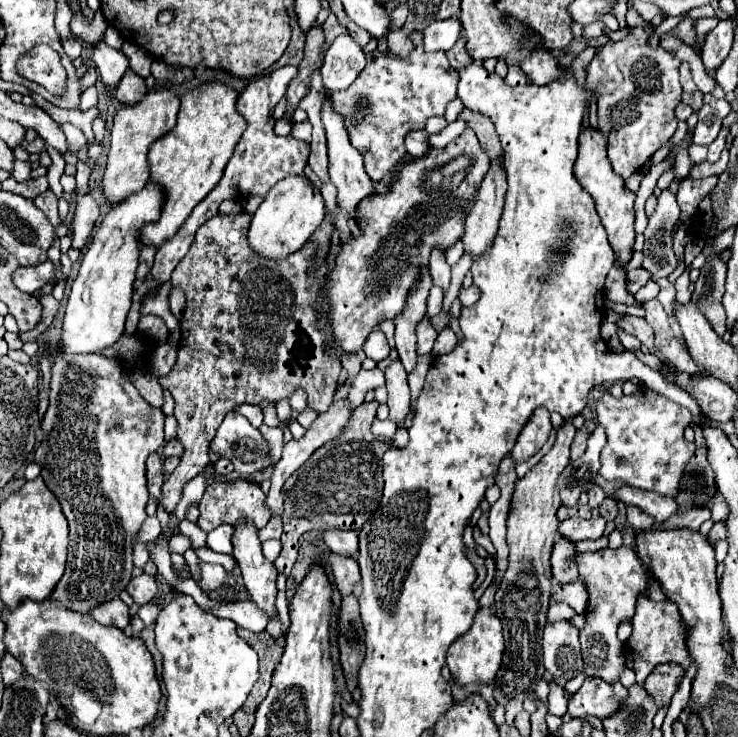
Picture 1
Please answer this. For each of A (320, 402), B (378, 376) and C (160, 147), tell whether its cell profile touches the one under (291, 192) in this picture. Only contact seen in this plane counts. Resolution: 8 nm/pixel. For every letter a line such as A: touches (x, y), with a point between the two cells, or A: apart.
A: touches (265, 256)
B: apart
C: apart

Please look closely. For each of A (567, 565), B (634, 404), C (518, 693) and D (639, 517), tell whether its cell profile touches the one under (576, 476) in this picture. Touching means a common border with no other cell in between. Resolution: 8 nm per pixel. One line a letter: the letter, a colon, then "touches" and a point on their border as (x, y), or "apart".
A: apart
B: touches (604, 446)
C: touches (556, 481)
D: apart

